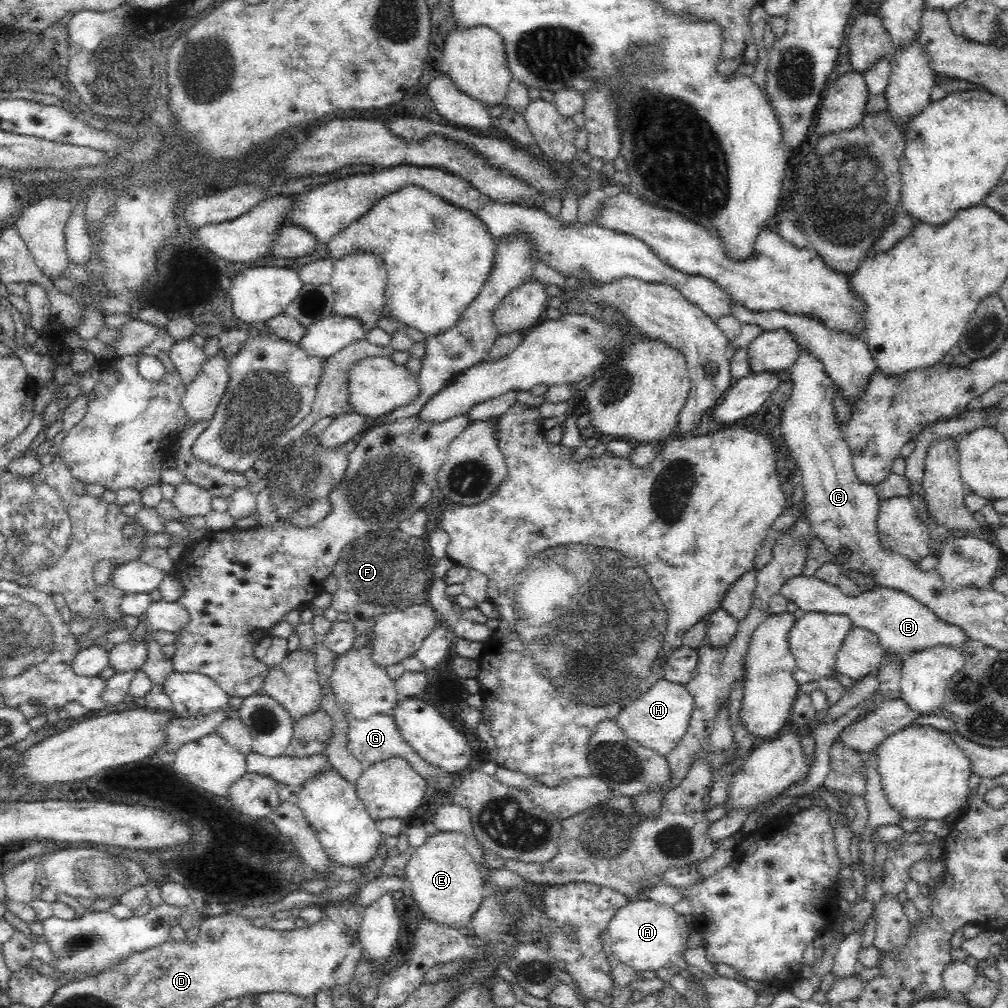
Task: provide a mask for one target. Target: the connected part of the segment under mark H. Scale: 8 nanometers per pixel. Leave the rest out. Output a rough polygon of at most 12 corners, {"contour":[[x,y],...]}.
{"contour":[[660,679],[615,721],[666,757],[688,730],[693,696]]}

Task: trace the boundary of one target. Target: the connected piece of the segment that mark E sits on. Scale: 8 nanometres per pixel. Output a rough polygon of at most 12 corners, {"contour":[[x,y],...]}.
{"contour":[[461,832],[426,836],[404,867],[423,916],[466,928],[484,900]]}

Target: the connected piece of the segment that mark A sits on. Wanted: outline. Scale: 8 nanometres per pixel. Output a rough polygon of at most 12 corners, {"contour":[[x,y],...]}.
{"contour":[[630,899],[607,924],[639,973],[667,967],[685,928],[673,907]]}

